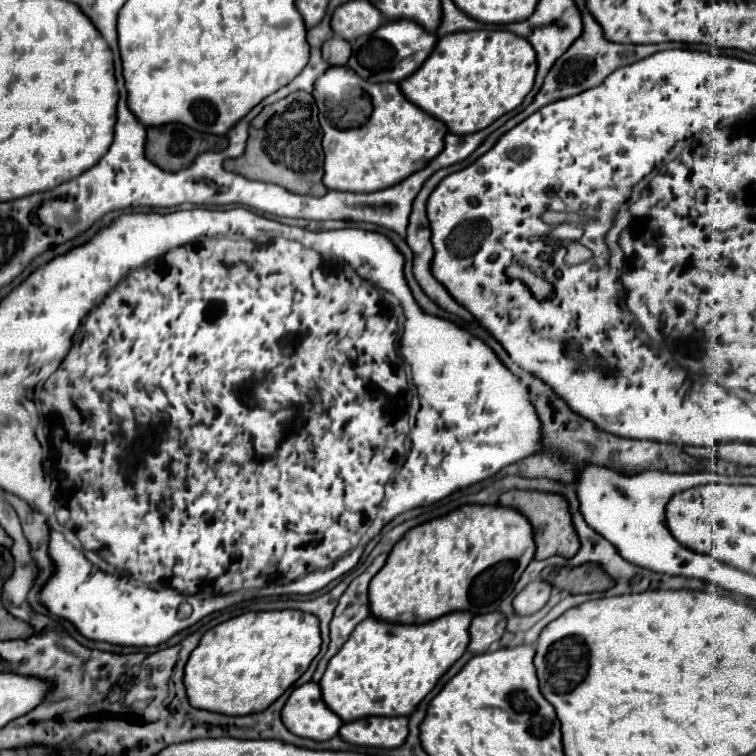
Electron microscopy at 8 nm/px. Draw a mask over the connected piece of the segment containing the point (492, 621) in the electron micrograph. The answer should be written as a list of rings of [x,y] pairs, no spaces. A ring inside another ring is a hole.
[[[488,612],[474,616],[470,624],[470,644],[468,652],[472,654],[484,654],[492,642],[498,642],[504,634],[506,618],[500,612]]]

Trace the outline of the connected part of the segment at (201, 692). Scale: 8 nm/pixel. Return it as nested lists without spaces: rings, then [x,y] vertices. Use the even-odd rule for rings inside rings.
[[[300,610],[246,612],[208,630],[184,668],[186,696],[194,708],[226,716],[262,712],[278,700],[320,652],[316,616]]]

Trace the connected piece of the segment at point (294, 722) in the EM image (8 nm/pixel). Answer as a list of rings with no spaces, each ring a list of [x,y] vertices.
[[[306,682],[290,694],[282,708],[282,720],[292,734],[316,742],[334,738],[342,726],[342,720],[324,706],[320,686],[314,682]]]

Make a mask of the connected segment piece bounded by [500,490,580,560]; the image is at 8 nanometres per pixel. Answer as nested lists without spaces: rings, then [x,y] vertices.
[[[508,490],[500,496],[500,506],[508,506],[524,514],[534,530],[534,542],[536,542],[536,554],[534,560],[546,560],[548,556],[564,556],[572,558],[578,548],[580,540],[574,532],[572,518],[568,512],[568,502],[560,494],[544,494],[544,492],[526,492],[526,490]]]

